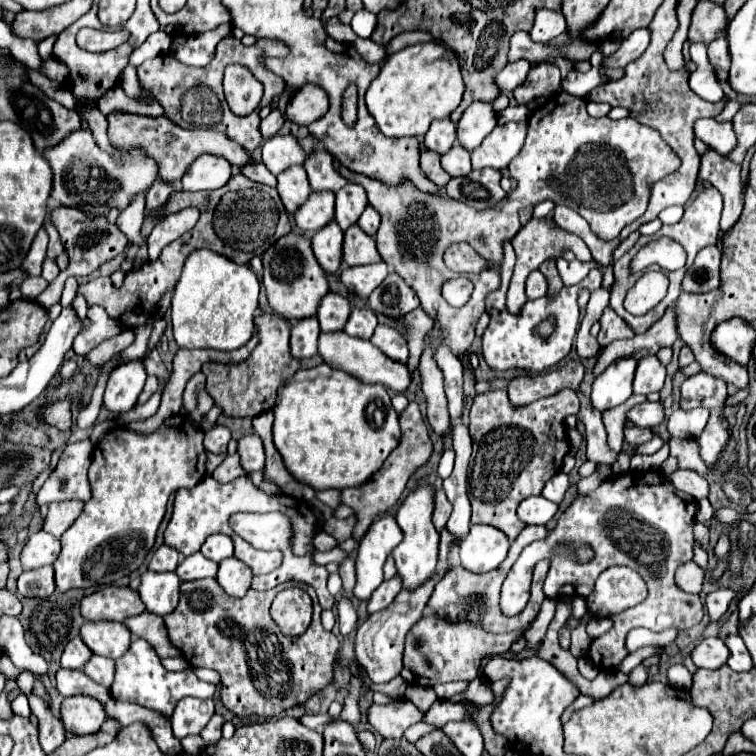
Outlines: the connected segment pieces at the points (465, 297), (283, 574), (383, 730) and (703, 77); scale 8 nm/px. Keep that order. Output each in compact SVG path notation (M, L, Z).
M451 279L441 285L443 299L453 307L465 305L469 301L471 293L473 293L473 283L469 279Z
M287 553L281 567L277 567L273 573L255 577L251 587L257 591L267 591L285 581L301 581L301 583L311 585L317 591L317 597L323 609L333 609L335 597L327 591L327 577L329 577L327 569L315 565L311 561L311 555L297 557L293 553Z
M407 699L389 705L371 705L367 709L367 721L385 739L401 739L403 731L413 723L419 723L423 713Z
M695 43L695 45L691 45L689 51L691 51L691 61L697 65L697 69L689 77L691 89L707 101L719 101L724 96L724 92L711 67L711 61L707 57L707 47L703 43L701 45Z

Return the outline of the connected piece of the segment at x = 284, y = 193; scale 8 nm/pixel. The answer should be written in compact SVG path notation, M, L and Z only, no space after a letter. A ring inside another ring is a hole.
M295 165L295 167L289 167L287 171L279 173L277 175L277 191L281 195L281 201L287 209L287 213L293 215L297 211L297 207L301 207L311 193L303 165Z

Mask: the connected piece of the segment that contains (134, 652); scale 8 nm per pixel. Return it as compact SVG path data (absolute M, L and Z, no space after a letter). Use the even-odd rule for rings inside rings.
M133 639L129 651L123 657L119 657L119 661L115 661L115 681L111 685L111 697L117 701L139 703L143 707L161 711L163 715L171 717L177 701L189 695L199 699L213 699L215 685L197 679L197 675L191 669L179 673L165 671L157 651L145 639Z

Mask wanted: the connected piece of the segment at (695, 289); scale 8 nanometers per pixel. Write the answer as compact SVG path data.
M717 245L703 247L693 267L685 273L683 279L683 291L687 293L705 293L719 287L719 263L721 263L721 251Z

